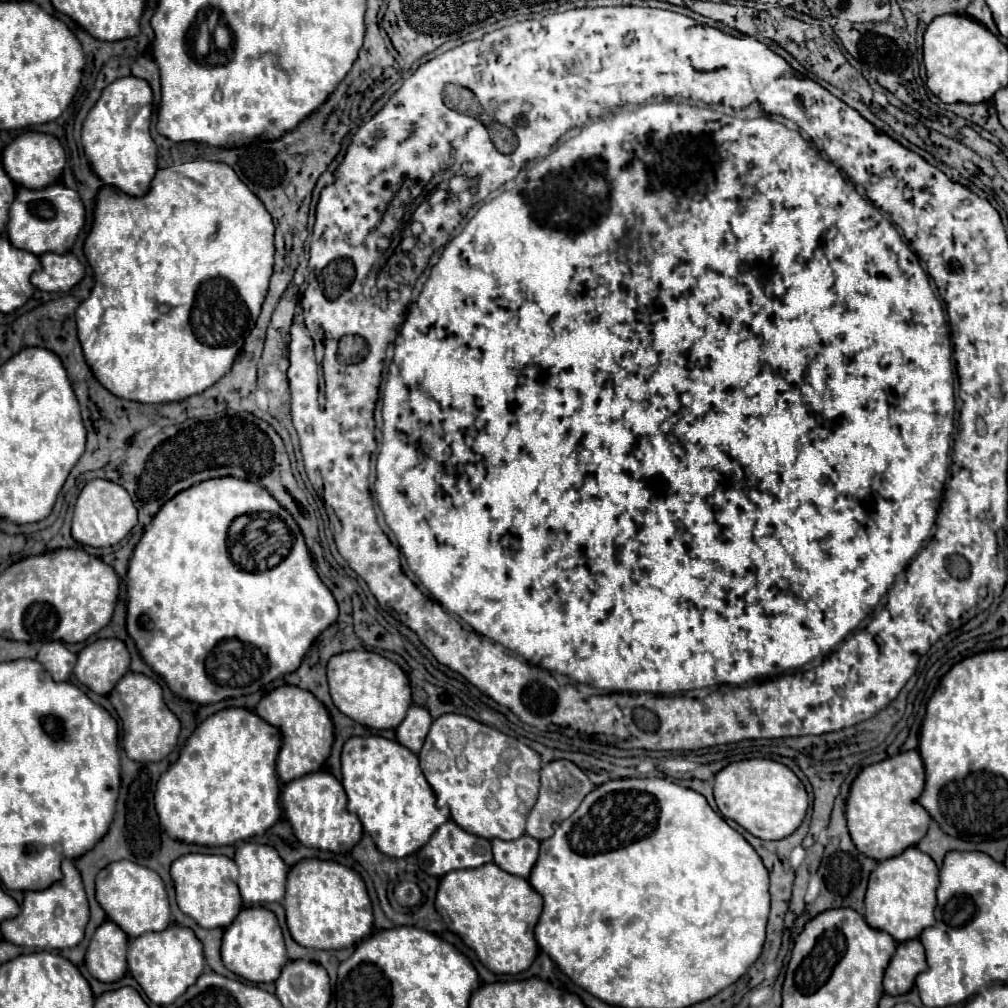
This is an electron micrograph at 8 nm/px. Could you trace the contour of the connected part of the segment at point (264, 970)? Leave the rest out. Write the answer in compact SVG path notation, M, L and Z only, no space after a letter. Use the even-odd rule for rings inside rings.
M261 906L243 908L239 916L233 920L231 926L225 928L223 934L223 946L221 946L221 958L227 970L237 974L239 978L245 978L249 982L275 982L279 978L281 968L287 964L287 952L283 934L279 928L279 922L275 914Z

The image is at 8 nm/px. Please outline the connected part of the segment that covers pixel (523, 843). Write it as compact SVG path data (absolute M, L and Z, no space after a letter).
M521 836L517 840L505 842L505 840L493 840L493 862L513 874L513 876L521 876L521 878L529 878L531 868L535 866L537 858L539 858L539 842L531 836Z

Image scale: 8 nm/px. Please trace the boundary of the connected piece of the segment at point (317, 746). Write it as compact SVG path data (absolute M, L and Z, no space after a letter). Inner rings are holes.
M297 686L275 688L257 704L255 714L263 718L267 724L275 726L283 738L283 744L277 756L277 774L281 782L291 782L295 778L321 770L321 766L325 764L331 752L333 722L327 710L323 708L323 704L319 704L319 700L311 696L311 692L301 690Z

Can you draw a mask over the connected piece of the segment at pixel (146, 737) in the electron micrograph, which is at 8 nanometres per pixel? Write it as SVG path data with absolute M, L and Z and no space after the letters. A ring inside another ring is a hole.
M127 672L127 676L123 676L123 680L119 680L119 684L111 690L109 700L123 722L123 730L125 730L123 748L131 760L159 762L173 752L181 724L175 718L175 714L165 706L163 690L155 680L151 680L145 674Z

